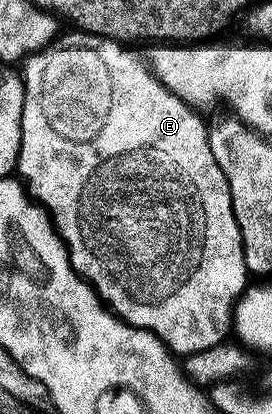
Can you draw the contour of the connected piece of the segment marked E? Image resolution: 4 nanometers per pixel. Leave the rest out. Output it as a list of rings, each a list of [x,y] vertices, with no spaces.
[[[84,32],[73,33],[77,34],[60,35],[59,42],[62,42],[62,46],[44,46],[24,59],[25,95],[16,173],[28,197],[47,211],[54,231],[65,244],[73,271],[92,285],[98,298],[122,322],[129,326],[137,326],[141,330],[149,330],[156,338],[161,339],[174,355],[186,356],[203,352],[212,345],[226,341],[233,325],[233,308],[242,292],[247,289],[247,271],[239,224],[233,215],[227,176],[223,176],[223,168],[219,168],[219,164],[215,164],[215,156],[211,156],[207,122],[197,115],[200,113],[194,107],[188,106],[179,96],[175,96],[153,75],[142,55],[140,58],[139,55],[132,54],[129,51],[132,49],[111,38],[99,38],[96,34]]]

